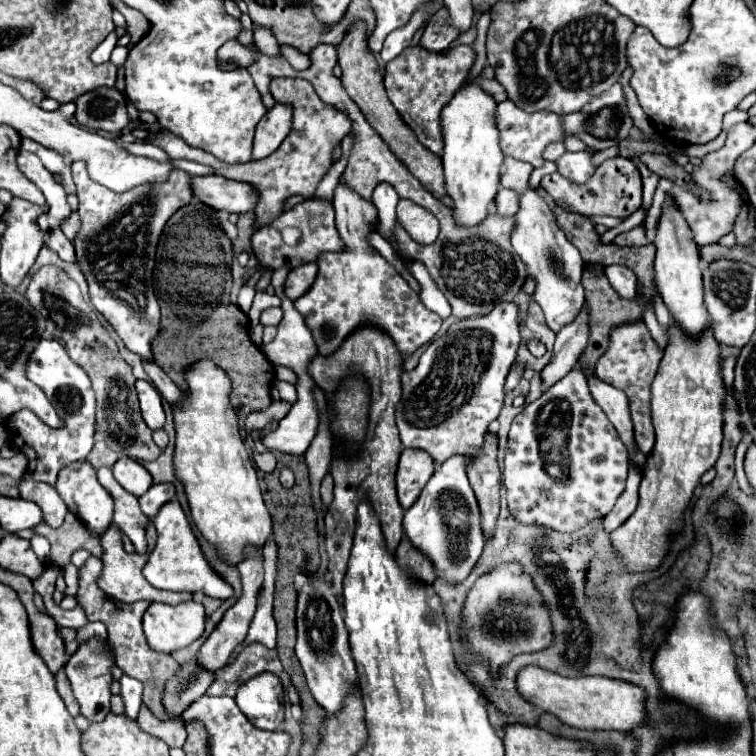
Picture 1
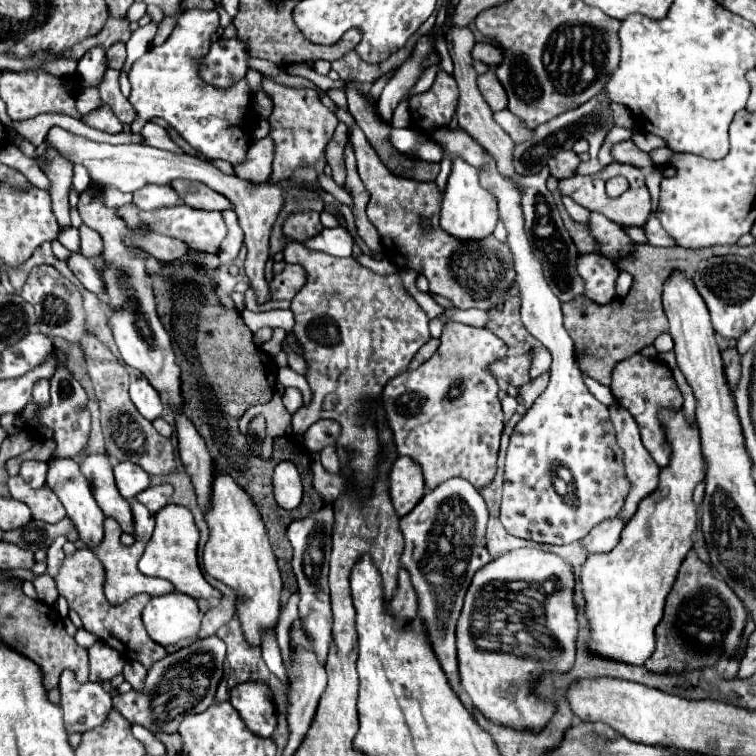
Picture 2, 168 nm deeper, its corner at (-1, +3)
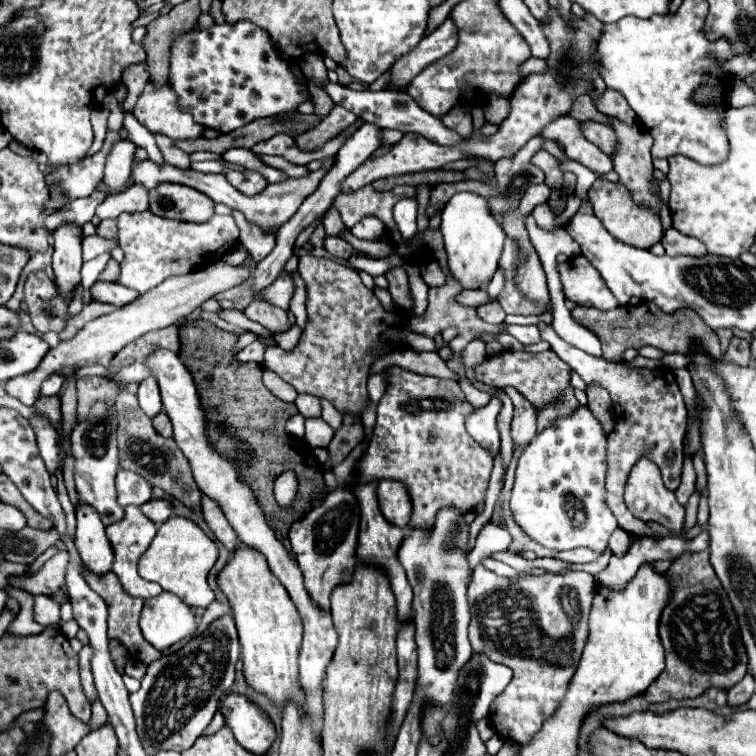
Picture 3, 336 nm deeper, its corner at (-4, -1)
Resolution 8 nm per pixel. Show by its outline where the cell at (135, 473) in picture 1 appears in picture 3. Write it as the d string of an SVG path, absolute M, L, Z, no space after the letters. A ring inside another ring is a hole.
M118 470L116 474L116 492L118 492L118 504L122 508L126 506L142 506L152 498L152 486L148 484L146 478L140 474L128 472L128 470Z

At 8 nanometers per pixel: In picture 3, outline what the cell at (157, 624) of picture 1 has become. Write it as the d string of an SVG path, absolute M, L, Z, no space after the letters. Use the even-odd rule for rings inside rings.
M162 592L144 602L140 628L144 638L158 650L170 648L182 640L190 640L196 633L196 616L188 604L176 594Z

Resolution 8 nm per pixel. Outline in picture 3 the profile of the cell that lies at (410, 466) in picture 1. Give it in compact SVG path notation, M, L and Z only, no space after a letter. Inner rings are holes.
M380 480L378 482L378 502L384 518L394 526L406 528L412 516L412 502L408 488L398 480Z

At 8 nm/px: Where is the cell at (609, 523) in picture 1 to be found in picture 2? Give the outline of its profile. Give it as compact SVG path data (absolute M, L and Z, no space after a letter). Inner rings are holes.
M613 518L609 522L603 522L603 524L595 526L589 532L589 536L585 536L581 540L581 546L589 554L605 554L617 546L617 542L621 540L621 530L623 530L621 518Z

